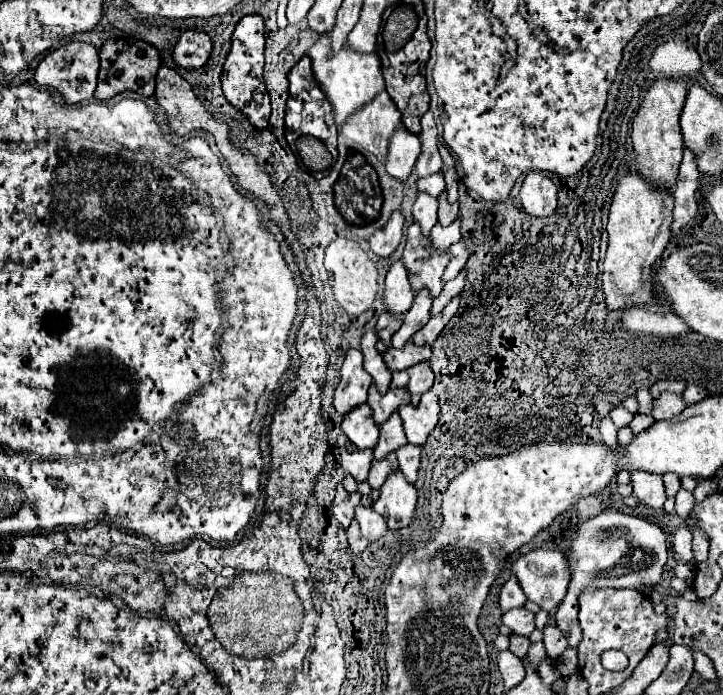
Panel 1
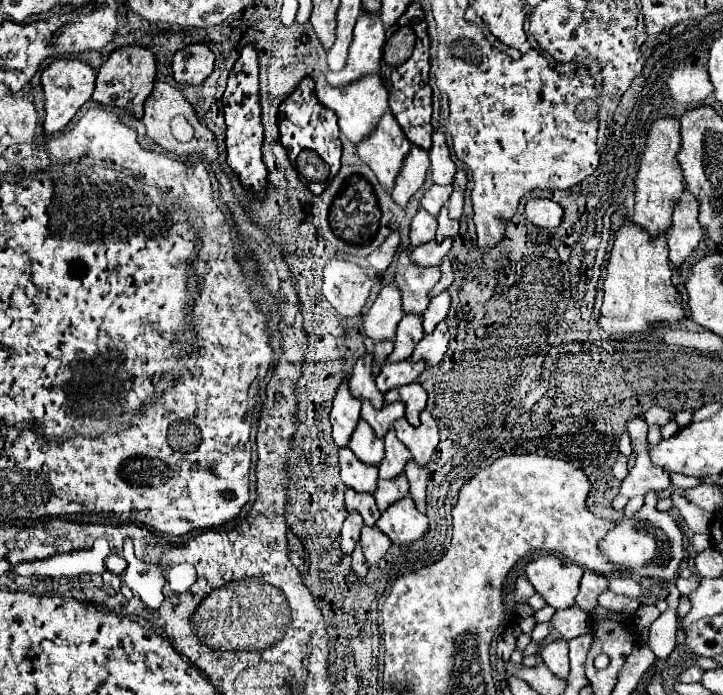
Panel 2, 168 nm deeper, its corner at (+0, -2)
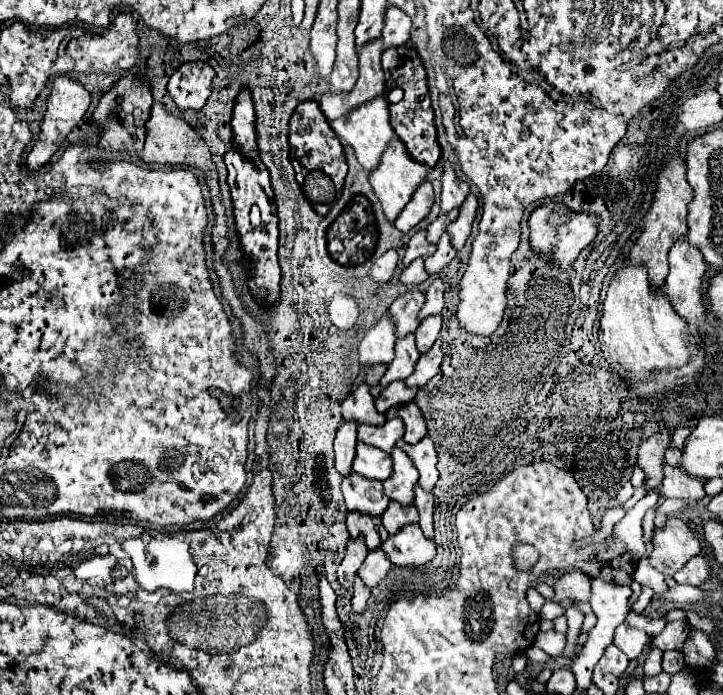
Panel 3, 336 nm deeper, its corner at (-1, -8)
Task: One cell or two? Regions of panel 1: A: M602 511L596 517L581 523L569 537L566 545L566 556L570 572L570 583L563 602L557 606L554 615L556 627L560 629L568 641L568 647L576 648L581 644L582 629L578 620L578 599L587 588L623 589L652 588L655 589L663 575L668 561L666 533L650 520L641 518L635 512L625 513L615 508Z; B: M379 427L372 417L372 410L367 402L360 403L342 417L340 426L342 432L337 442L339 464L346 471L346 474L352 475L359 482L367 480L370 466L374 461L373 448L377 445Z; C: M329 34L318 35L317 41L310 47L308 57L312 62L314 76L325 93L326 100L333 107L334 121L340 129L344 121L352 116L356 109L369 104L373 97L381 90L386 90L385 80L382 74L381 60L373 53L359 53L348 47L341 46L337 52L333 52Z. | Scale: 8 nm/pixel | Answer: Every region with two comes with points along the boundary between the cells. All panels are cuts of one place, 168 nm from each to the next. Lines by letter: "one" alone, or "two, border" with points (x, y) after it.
A: one
B: two, border (341, 432), (355, 447), (372, 448)
C: one

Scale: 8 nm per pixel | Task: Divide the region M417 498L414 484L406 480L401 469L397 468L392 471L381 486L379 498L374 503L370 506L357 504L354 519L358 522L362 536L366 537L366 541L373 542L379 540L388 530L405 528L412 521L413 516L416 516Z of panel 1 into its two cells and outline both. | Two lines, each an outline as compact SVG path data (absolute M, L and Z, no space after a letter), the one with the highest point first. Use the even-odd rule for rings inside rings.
M401 469L392 471L381 486L379 498L370 506L384 517L388 530L401 530L416 516L418 494Z
M357 504L354 519L358 522L362 536L366 537L366 541L377 541L385 535L385 532L388 532L384 517L376 513L371 506Z

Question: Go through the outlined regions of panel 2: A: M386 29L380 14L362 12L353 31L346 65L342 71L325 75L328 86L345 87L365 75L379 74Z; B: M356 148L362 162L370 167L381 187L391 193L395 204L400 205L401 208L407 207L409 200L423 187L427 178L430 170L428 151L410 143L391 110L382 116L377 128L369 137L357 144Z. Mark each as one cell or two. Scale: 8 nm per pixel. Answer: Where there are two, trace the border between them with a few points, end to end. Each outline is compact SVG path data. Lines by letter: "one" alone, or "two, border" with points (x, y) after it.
A: one
B: two, border (412, 145), (393, 184), (392, 192)

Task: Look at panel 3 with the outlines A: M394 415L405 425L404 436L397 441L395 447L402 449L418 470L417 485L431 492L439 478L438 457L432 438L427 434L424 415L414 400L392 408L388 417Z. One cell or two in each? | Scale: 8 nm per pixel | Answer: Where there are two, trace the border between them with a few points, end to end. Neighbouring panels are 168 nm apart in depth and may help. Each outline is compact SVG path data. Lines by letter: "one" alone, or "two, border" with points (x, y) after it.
A: two, border (427, 434), (415, 443), (407, 442), (403, 437)

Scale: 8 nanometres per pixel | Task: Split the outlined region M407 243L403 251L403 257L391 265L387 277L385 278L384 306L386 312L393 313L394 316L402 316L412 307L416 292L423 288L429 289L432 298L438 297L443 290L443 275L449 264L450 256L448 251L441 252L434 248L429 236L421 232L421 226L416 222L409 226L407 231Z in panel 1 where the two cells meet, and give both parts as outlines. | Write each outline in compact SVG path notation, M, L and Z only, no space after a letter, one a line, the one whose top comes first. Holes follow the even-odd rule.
M416 222L409 226L406 235L401 261L409 271L411 288L414 292L427 288L432 298L438 297L443 290L443 275L450 260L448 251L434 248L429 236L421 232L421 226Z
M401 259L391 265L385 278L384 306L386 312L394 316L402 316L412 307L416 292L413 291L409 279L409 271Z

